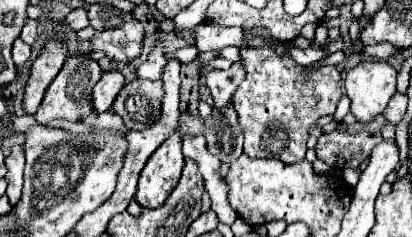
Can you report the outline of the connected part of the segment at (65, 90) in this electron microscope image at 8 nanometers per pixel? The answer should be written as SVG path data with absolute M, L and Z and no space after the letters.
M68 57L64 67L60 69L58 77L50 83L46 95L44 95L44 101L40 105L40 109L36 111L36 121L38 123L50 123L54 119L66 119L66 121L72 121L72 123L78 123L80 119L96 113L94 107L92 107L92 89L94 85L98 83L102 71L98 67L96 61L92 59L72 59Z

